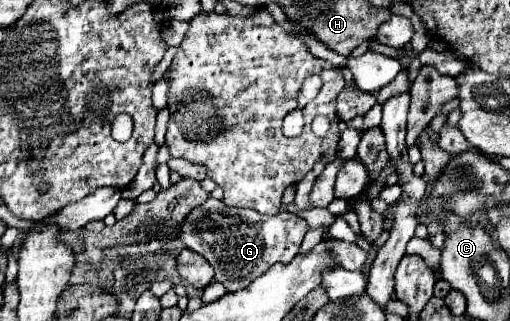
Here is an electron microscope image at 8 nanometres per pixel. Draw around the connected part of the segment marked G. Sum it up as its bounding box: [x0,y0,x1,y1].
[178,197,306,293]

